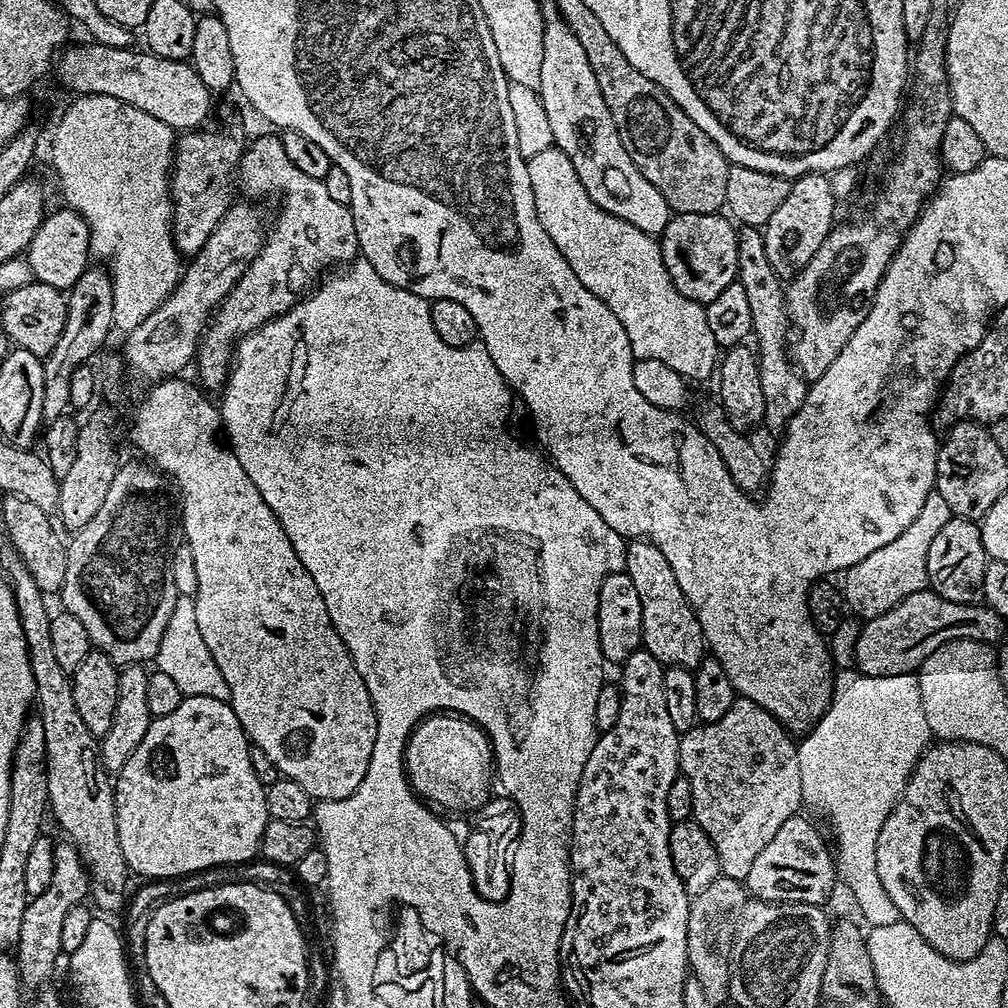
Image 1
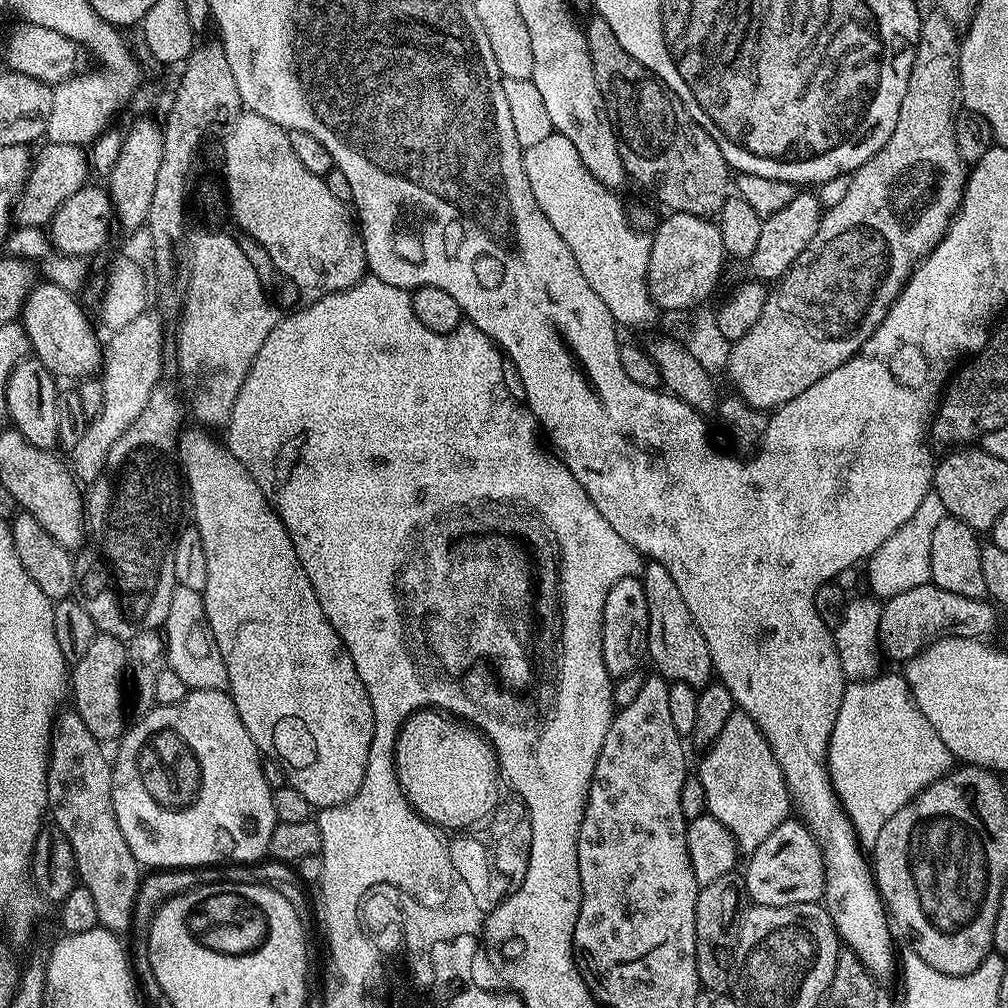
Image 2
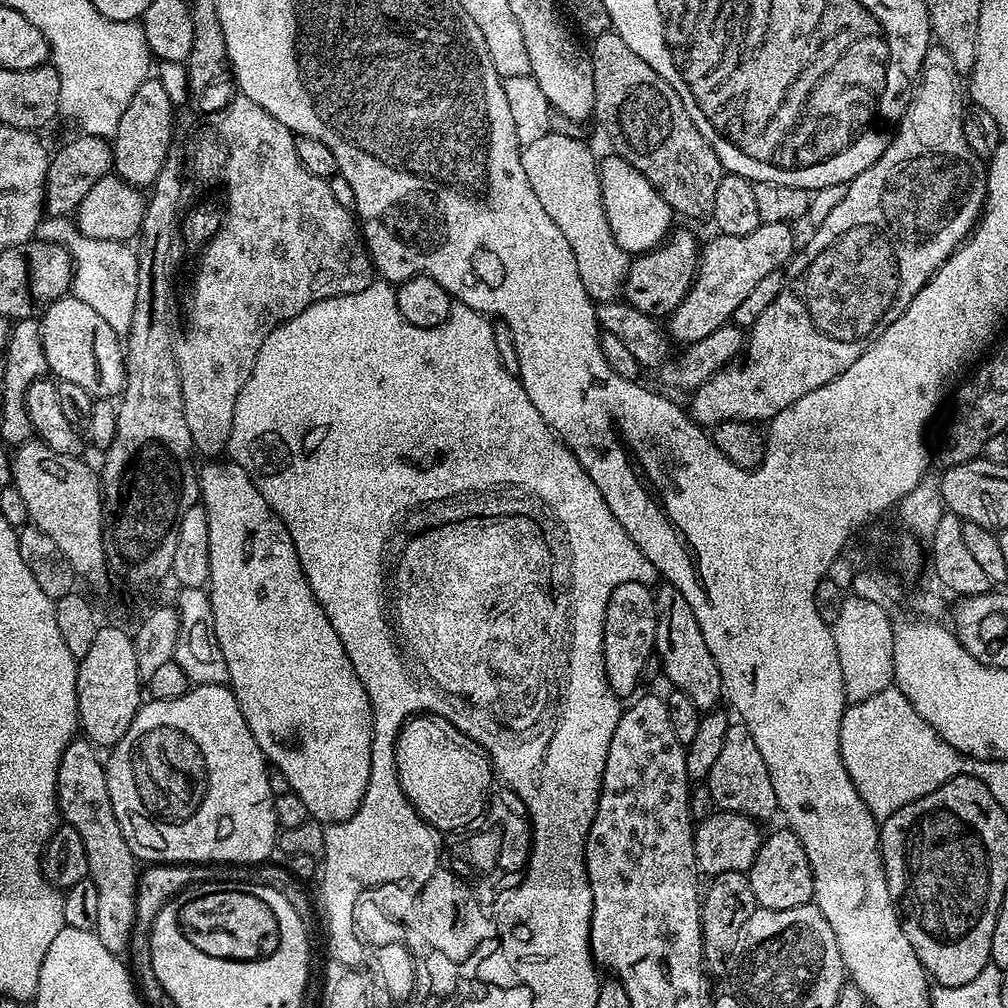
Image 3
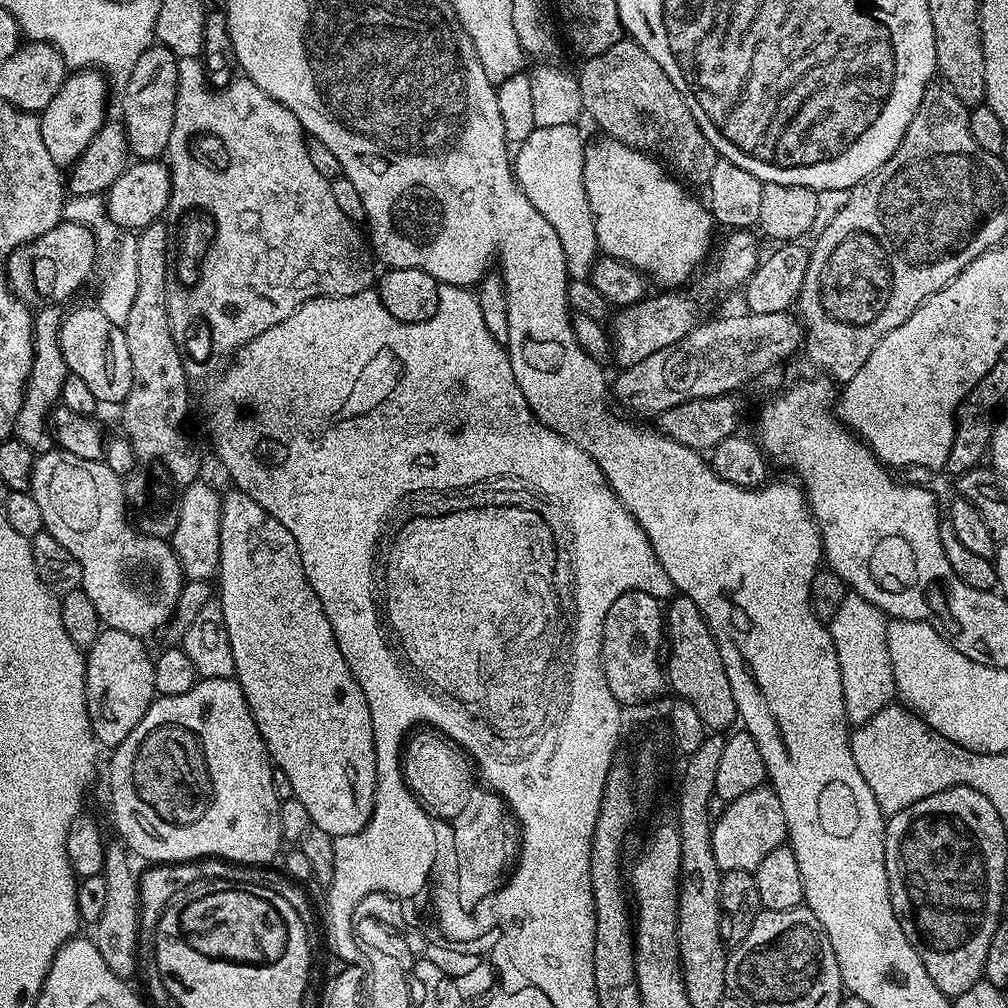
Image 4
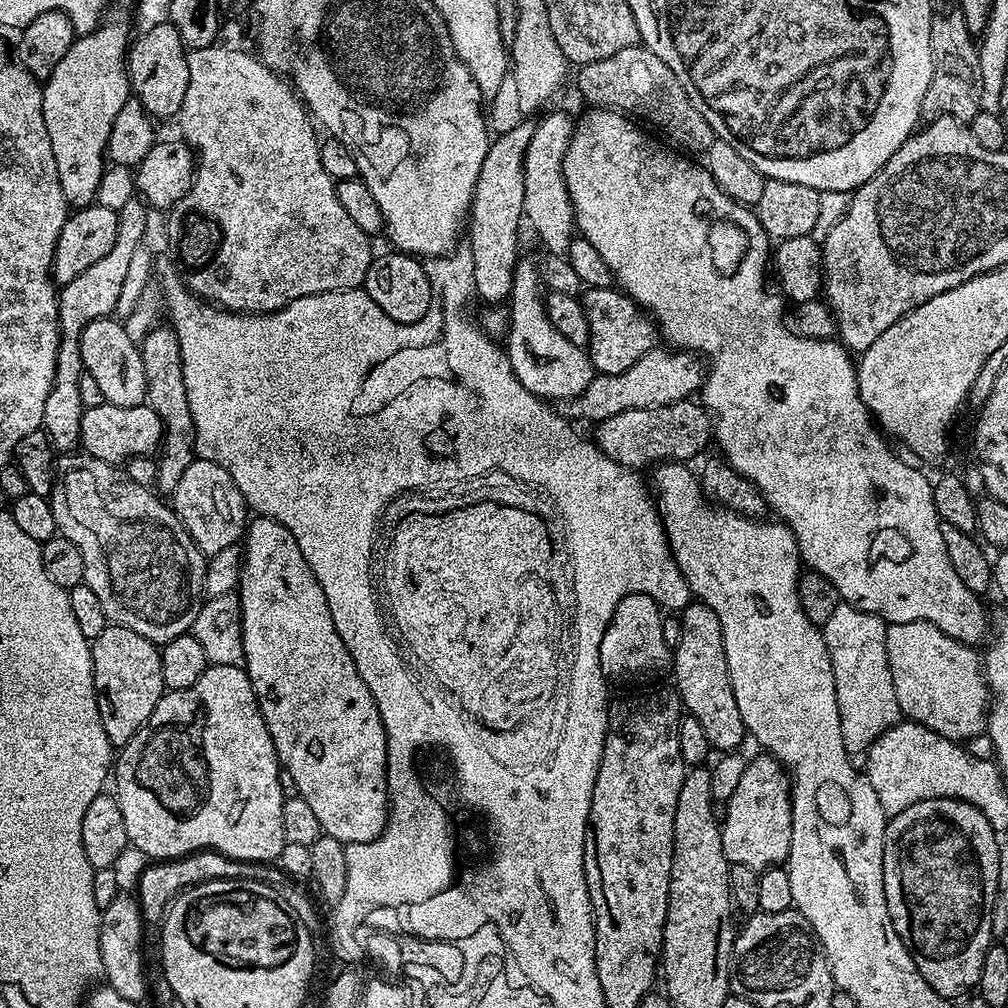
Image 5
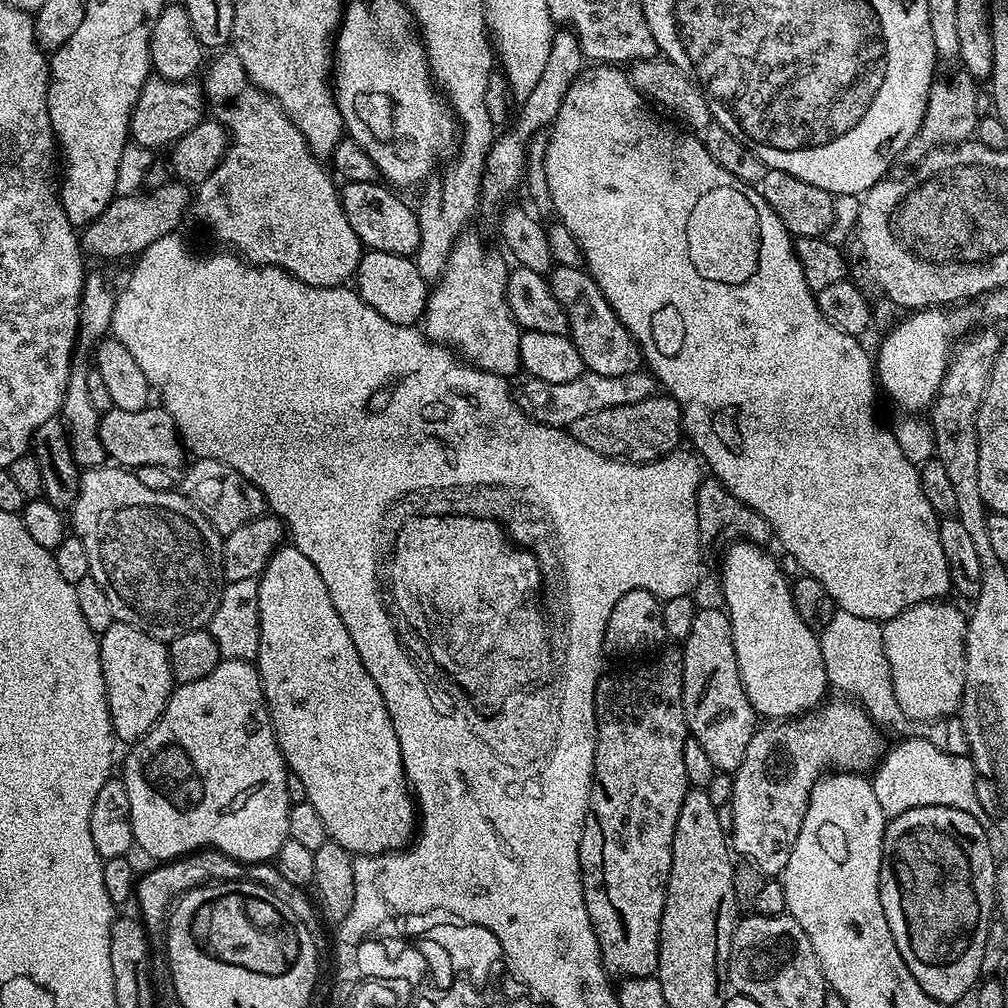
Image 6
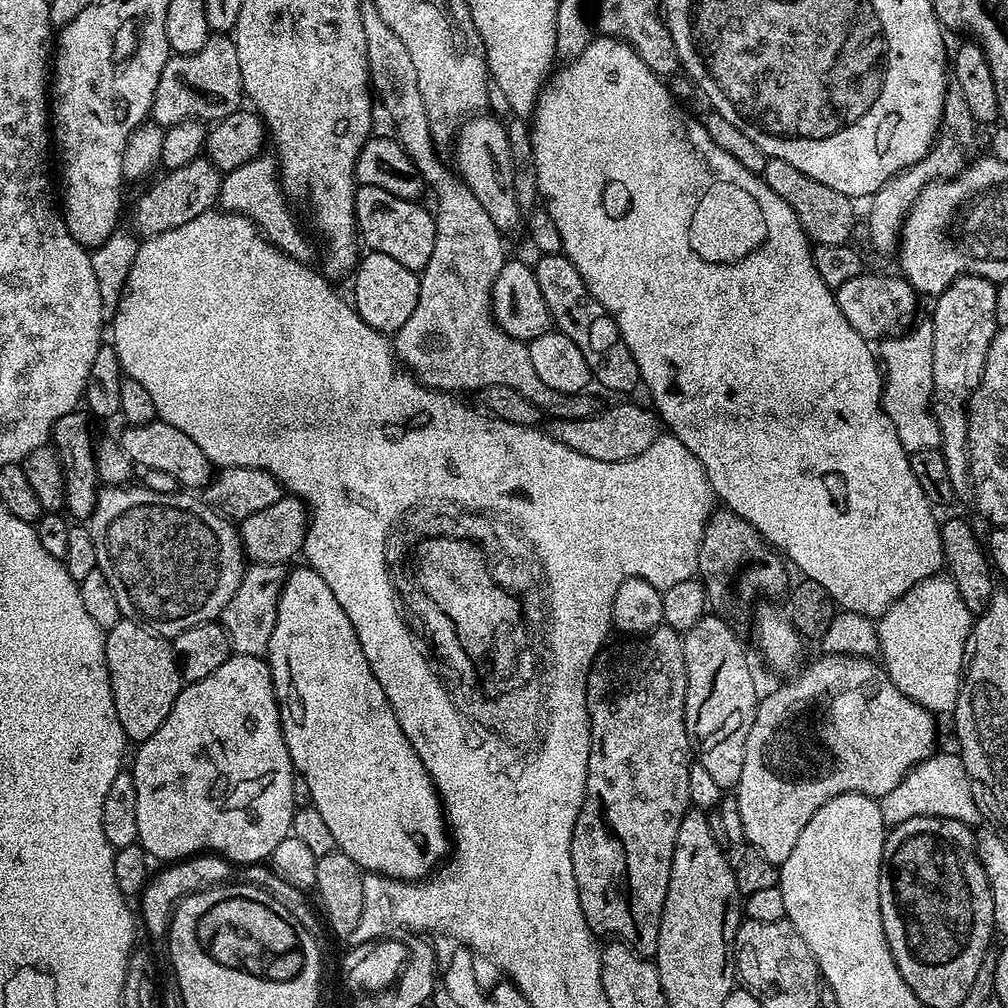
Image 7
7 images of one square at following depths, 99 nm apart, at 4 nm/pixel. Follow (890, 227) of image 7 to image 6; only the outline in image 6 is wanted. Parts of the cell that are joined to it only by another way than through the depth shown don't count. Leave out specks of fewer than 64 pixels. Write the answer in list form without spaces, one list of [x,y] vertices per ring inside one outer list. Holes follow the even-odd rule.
[[[956,70],[953,76],[948,76],[945,80],[940,79],[933,79],[928,91],[926,110],[922,114],[922,126],[918,126],[918,134],[910,138],[904,151],[904,156],[912,159],[912,162],[918,162],[922,157],[930,155],[935,148],[963,144],[976,135],[976,126],[982,115],[982,109],[976,105],[977,81],[963,70]]]

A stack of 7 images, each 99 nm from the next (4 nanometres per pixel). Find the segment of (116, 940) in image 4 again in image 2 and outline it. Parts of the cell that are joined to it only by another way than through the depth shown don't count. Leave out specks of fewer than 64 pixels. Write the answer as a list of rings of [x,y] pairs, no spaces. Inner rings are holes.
[[[64,710],[57,715],[52,726],[52,748],[48,751],[48,812],[50,820],[55,827],[62,830],[62,834],[66,834],[66,838],[70,842],[70,846],[74,850],[74,862],[76,863],[76,875],[79,883],[86,890],[90,890],[90,895],[94,898],[96,909],[98,909],[98,925],[108,932],[124,934],[132,927],[132,913],[136,911],[136,895],[140,889],[140,881],[142,879],[142,865],[134,858],[134,854],[130,850],[130,846],[126,842],[126,838],[122,838],[122,830],[118,826],[118,818],[114,814],[114,802],[112,801],[112,766],[109,757],[104,757],[101,741],[94,738],[94,734],[90,734],[90,730],[86,730],[86,722],[82,722],[82,718],[74,710]]]

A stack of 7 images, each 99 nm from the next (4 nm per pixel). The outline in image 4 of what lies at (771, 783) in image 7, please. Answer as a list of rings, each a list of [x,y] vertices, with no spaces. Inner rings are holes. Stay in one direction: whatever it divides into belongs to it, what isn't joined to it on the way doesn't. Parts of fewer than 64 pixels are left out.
[[[770,786],[755,788],[738,798],[727,801],[725,813],[712,826],[714,862],[718,862],[721,873],[730,870],[746,870],[755,873],[756,867],[762,862],[762,858],[766,858],[766,854],[770,854],[770,850],[774,850],[787,840],[786,814],[782,814],[782,802],[778,802],[776,791]]]

